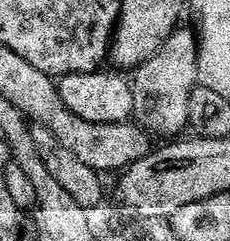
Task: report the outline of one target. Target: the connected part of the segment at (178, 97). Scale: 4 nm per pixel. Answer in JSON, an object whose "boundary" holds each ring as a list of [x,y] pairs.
{"boundary":[[[183,29],[174,30],[157,53],[140,64],[133,74],[134,117],[138,125],[156,135],[179,136],[182,130],[188,129],[189,96],[199,82],[199,40],[194,29]]]}

